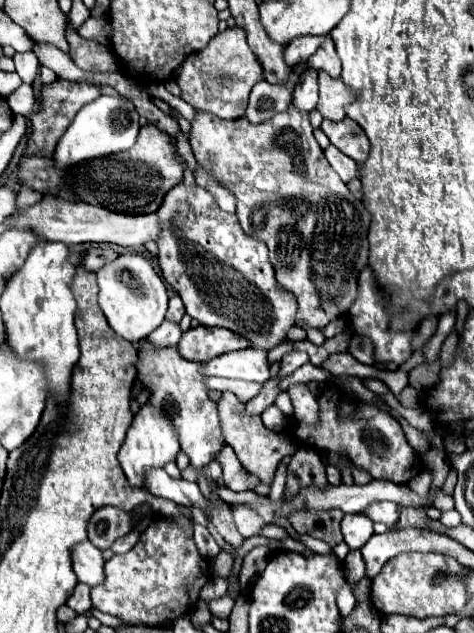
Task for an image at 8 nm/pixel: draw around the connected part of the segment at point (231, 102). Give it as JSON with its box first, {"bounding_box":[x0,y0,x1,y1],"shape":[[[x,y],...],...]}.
{"bounding_box":[176,27,264,119],"shape":[[[230,27],[210,39],[210,43],[188,55],[176,73],[176,83],[182,89],[182,99],[196,109],[218,113],[220,119],[238,119],[246,113],[248,97],[252,87],[264,79],[264,69],[254,57],[252,49],[248,55],[246,31],[242,27]]]}

